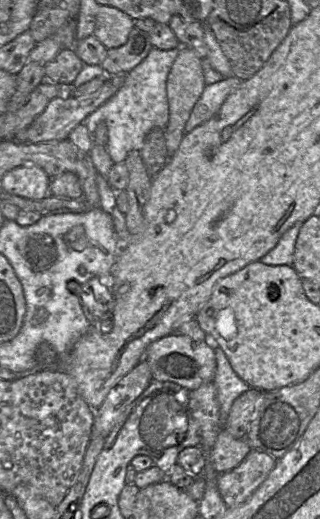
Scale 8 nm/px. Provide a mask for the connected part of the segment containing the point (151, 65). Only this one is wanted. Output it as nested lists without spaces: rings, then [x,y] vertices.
[[[152,48],[147,57],[126,74],[125,82],[107,102],[88,115],[83,124],[93,135],[97,125],[105,122],[108,128],[106,150],[114,163],[124,163],[128,153],[143,148],[147,134],[154,128],[165,129],[169,121],[167,77],[179,49]]]

